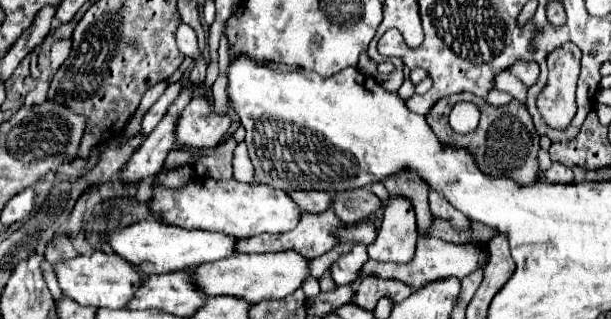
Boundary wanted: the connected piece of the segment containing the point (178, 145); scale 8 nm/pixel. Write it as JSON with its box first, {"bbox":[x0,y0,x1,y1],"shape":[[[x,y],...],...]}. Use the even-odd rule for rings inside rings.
{"bbox":[175,91,231,149],"shape":[[[201,91],[195,93],[191,103],[177,115],[175,149],[207,149],[223,139],[231,125],[231,117],[221,117],[215,111],[207,115],[207,111],[211,111],[207,97]]]}

